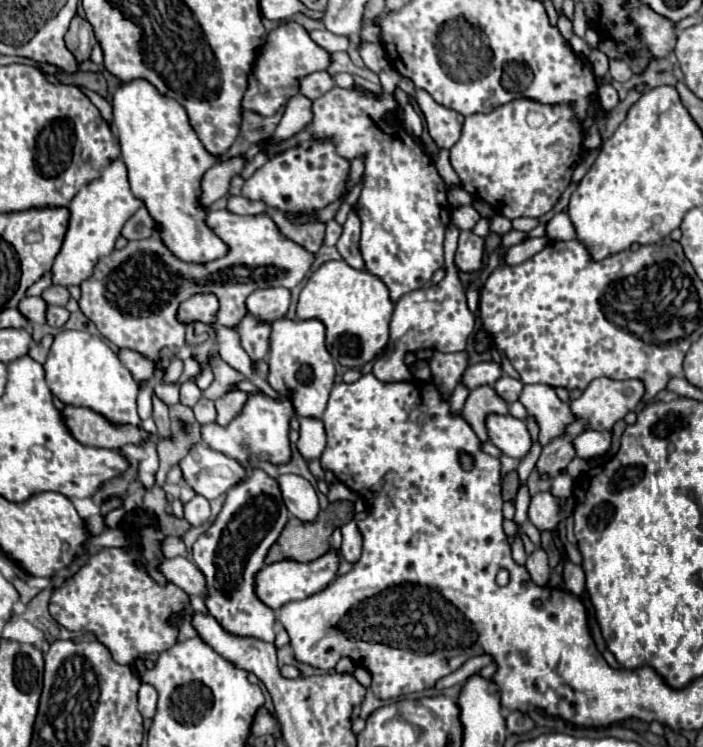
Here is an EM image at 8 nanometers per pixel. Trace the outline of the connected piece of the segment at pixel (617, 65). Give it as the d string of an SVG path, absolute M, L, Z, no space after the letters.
M610 59L610 71L608 71L608 75L614 81L628 81L632 77L632 71L630 71L628 63L618 61L618 59Z

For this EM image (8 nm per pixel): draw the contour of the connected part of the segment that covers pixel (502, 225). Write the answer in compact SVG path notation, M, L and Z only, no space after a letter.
M494 215L494 217L492 217L490 231L498 233L498 235L506 235L510 229L512 229L512 225L510 225L510 219L506 219L506 217L502 217L502 215Z

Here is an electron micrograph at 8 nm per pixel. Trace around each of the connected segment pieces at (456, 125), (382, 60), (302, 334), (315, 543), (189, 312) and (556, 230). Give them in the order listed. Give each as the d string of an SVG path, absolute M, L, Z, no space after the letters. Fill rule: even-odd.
M418 89L414 93L418 107L424 113L426 119L426 127L430 137L434 139L434 143L440 149L450 149L458 139L460 139L460 131L462 131L462 121L464 117L444 105L438 105L426 91Z
M366 43L366 45L362 45L360 55L362 55L366 67L372 69L374 73L380 73L384 67L390 65L390 61L386 57L386 51L382 49L380 43Z
M280 319L272 323L272 335L270 335L270 353L266 357L268 363L268 383L288 397L294 405L296 417L312 417L320 419L326 411L328 395L334 385L334 363L330 353L326 351L324 345L324 325L316 319L308 321L290 321L290 319ZM302 365L310 367L310 379L302 381L300 371L304 369Z
M320 515L314 523L304 523L292 517L284 531L280 533L278 541L270 547L266 555L266 565L272 565L274 561L300 561L308 563L318 559L330 549L330 535L338 527L336 521L330 521L328 515Z
M194 293L178 307L178 321L182 321L182 325L194 321L214 325L216 315L218 315L218 297L214 297L214 293Z
M558 213L548 221L548 239L552 241L576 239L576 229L566 213Z

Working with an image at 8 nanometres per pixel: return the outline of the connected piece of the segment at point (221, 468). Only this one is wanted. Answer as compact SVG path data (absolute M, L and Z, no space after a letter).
M206 445L194 447L184 459L180 459L178 467L184 483L208 501L224 495L246 477L246 469L242 469L238 461L212 451Z

